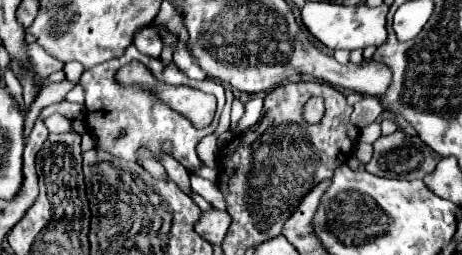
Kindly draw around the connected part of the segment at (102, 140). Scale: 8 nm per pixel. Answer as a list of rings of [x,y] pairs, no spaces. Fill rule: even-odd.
[[[131,44],[131,48],[127,48],[127,52],[121,56],[121,58],[114,58],[95,68],[89,68],[81,74],[81,80],[79,84],[85,88],[85,124],[87,124],[87,130],[93,134],[93,138],[97,140],[95,142],[95,148],[103,150],[103,152],[109,152],[113,156],[119,156],[123,160],[129,160],[129,162],[139,162],[139,148],[147,148],[151,152],[151,156],[155,160],[161,160],[161,156],[171,156],[175,158],[179,164],[183,164],[189,172],[197,170],[201,166],[201,160],[195,152],[195,146],[199,144],[199,140],[211,132],[215,132],[217,124],[219,124],[219,114],[223,110],[223,104],[225,104],[225,94],[223,94],[223,86],[213,80],[213,78],[205,78],[205,80],[191,80],[187,78],[187,74],[183,74],[175,62],[171,62],[169,66],[165,66],[161,62],[161,58],[151,58],[151,56],[141,56],[141,52],[135,48],[135,44]],[[131,60],[139,60],[143,62],[153,74],[157,80],[183,80],[183,84],[191,86],[191,88],[199,88],[207,94],[213,94],[217,98],[217,114],[215,114],[215,120],[211,126],[203,128],[203,130],[197,130],[195,126],[191,126],[187,122],[185,116],[173,112],[171,108],[167,108],[165,104],[149,98],[147,92],[143,92],[141,88],[121,88],[117,82],[115,82],[115,75],[120,68],[129,64]],[[161,142],[171,142],[171,152],[167,154],[163,148],[161,148]]]

